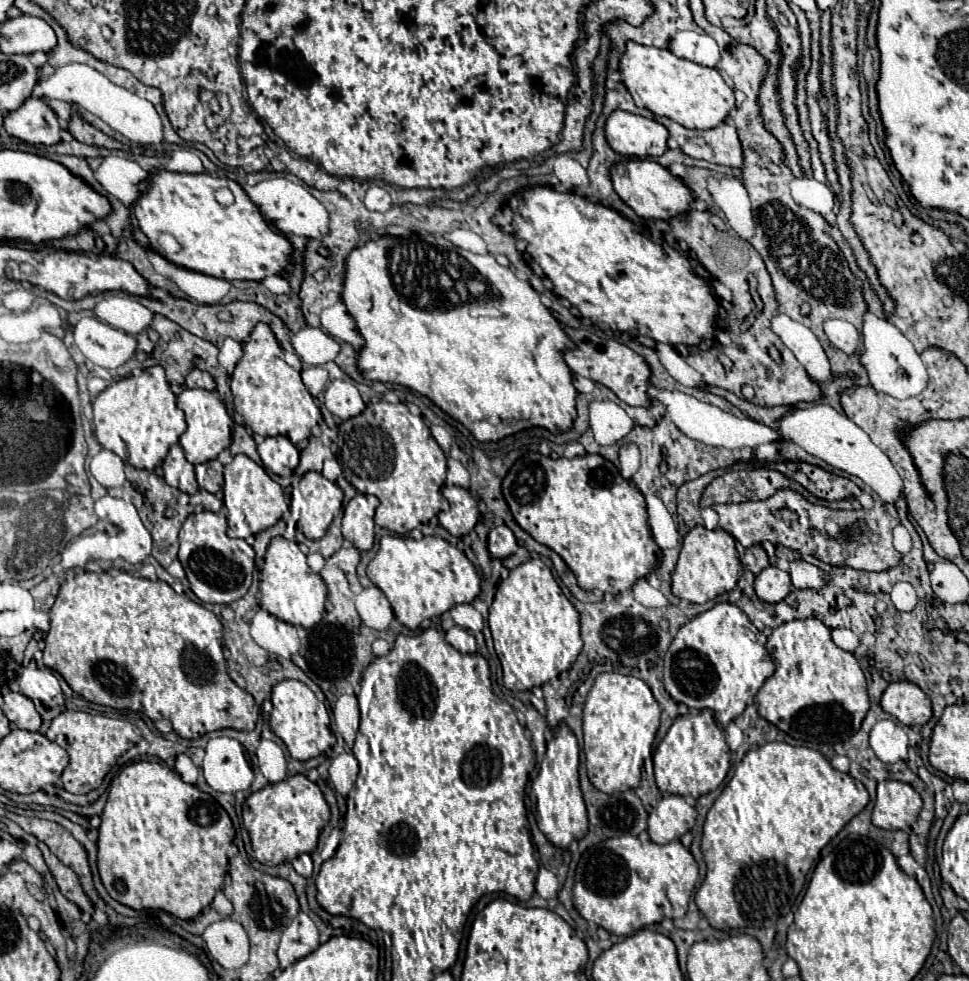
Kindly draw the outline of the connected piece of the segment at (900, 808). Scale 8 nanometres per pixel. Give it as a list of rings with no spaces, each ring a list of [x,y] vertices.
[[[885,780],[877,784],[877,804],[871,820],[877,828],[909,830],[919,816],[921,796],[905,782]]]

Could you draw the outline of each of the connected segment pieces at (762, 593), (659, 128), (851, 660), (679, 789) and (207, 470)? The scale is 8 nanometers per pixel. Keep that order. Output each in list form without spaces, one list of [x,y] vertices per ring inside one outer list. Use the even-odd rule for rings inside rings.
[[[769,566],[755,576],[753,586],[755,586],[755,594],[763,602],[775,604],[775,602],[781,602],[791,592],[791,578],[785,570],[777,566]]]
[[[615,110],[605,122],[607,144],[623,156],[649,158],[667,150],[667,128],[655,120]]]
[[[805,618],[805,620],[785,622],[771,632],[765,646],[775,664],[773,676],[769,676],[763,682],[763,686],[759,688],[759,692],[755,696],[757,710],[765,720],[769,720],[771,724],[775,724],[777,728],[791,734],[797,740],[819,742],[819,744],[843,742],[859,730],[859,726],[869,710],[869,696],[867,696],[867,684],[865,684],[863,670],[851,652],[841,650],[833,642],[831,630],[821,620]]]
[[[701,710],[695,716],[685,714],[675,718],[673,726],[659,742],[653,754],[653,768],[655,768],[655,782],[661,792],[679,794],[679,796],[693,796],[699,798],[707,792],[719,788],[729,772],[729,746],[725,742],[725,732],[715,720],[713,712]]]
[[[217,460],[205,462],[205,464],[197,464],[195,472],[197,472],[197,482],[199,488],[211,492],[211,494],[219,494],[223,488],[223,466]]]

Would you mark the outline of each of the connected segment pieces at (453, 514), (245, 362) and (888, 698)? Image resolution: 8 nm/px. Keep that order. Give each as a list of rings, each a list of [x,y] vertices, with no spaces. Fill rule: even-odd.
[[[443,486],[443,496],[449,502],[447,512],[439,512],[439,524],[453,536],[465,536],[479,520],[477,500],[469,490],[459,486]]]
[[[257,324],[243,344],[243,358],[231,376],[231,392],[235,412],[243,416],[245,426],[265,438],[283,434],[293,444],[299,444],[311,436],[321,418],[315,398],[303,386],[299,372],[283,360],[283,350],[267,324]]]
[[[893,682],[881,698],[881,708],[905,726],[923,726],[931,718],[931,700],[913,682]]]

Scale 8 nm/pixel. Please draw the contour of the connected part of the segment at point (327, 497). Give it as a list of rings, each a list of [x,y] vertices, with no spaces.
[[[307,472],[299,482],[299,490],[307,500],[307,512],[303,512],[297,522],[299,530],[307,538],[325,536],[333,518],[342,511],[343,492],[319,472]]]

